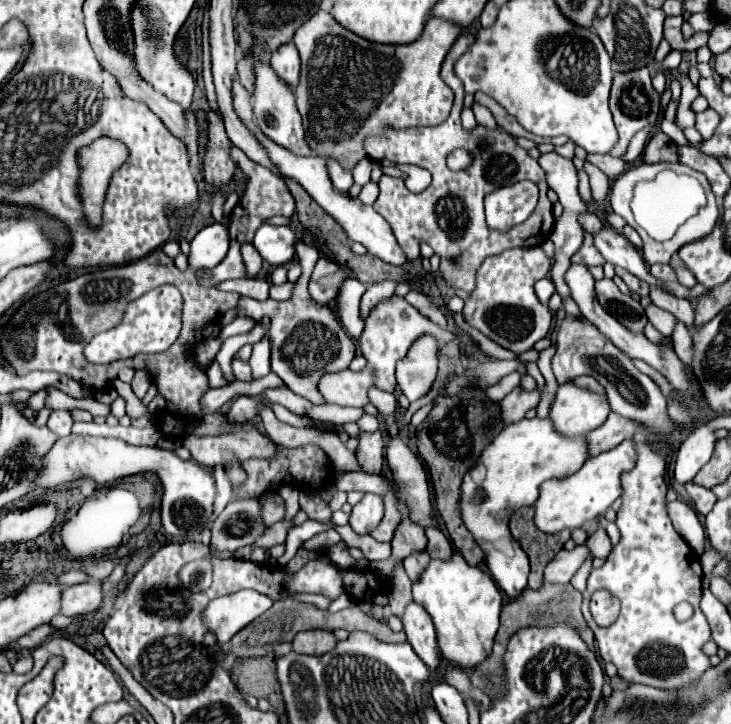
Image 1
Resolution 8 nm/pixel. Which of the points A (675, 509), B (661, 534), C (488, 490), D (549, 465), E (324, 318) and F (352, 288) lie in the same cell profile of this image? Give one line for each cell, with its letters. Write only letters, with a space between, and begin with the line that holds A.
A
B
C D
E
F

